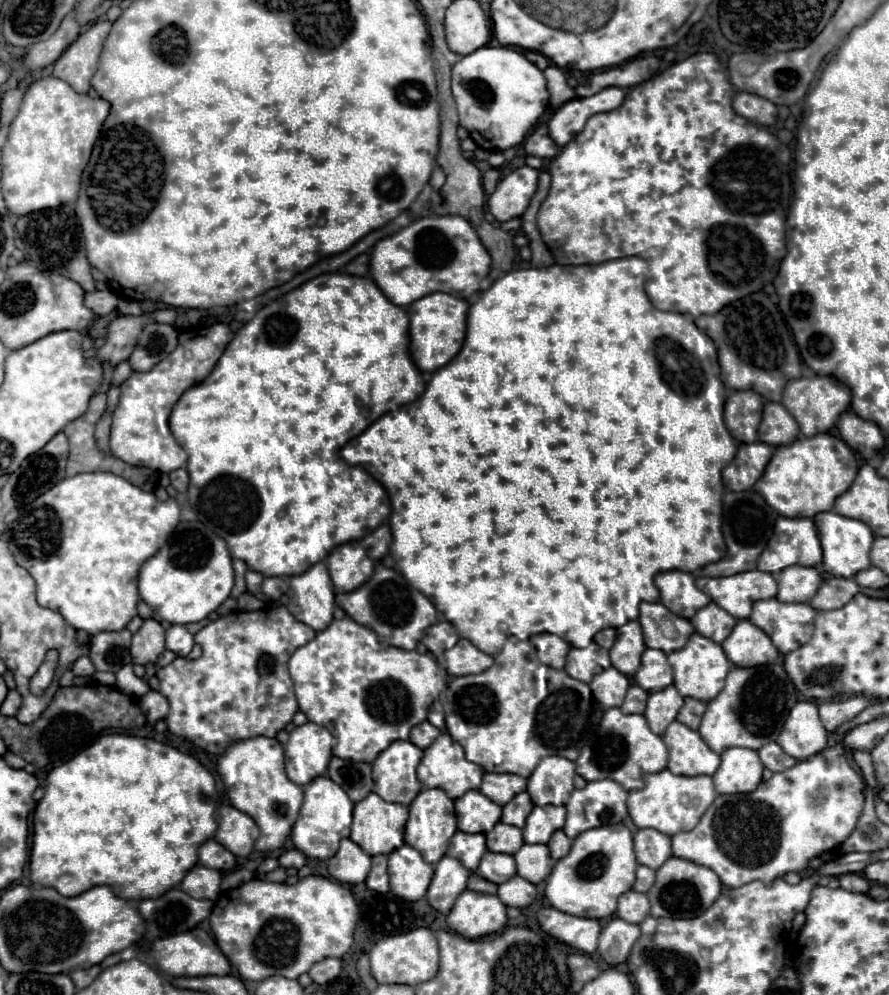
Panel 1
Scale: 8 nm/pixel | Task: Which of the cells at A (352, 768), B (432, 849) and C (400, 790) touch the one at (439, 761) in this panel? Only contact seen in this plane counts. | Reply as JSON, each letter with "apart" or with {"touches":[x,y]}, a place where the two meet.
{"A":"apart","B":{"touches":[440,789]},"C":{"touches":[416,769]}}

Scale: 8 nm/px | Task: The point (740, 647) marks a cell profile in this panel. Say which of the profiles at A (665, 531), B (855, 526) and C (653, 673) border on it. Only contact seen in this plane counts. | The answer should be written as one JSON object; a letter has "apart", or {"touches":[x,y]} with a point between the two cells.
{"A":"apart","B":"apart","C":"apart"}

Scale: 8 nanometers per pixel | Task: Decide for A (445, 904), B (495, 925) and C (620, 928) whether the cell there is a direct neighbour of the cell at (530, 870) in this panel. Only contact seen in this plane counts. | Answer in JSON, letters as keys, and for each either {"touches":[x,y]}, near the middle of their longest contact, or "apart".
{"A":"apart","B":"apart","C":"apart"}

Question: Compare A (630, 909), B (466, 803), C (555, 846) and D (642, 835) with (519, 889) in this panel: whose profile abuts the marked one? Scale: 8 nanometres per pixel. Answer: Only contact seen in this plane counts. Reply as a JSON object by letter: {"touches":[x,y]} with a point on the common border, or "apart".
{"A":"apart","B":"apart","C":"apart","D":"apart"}

